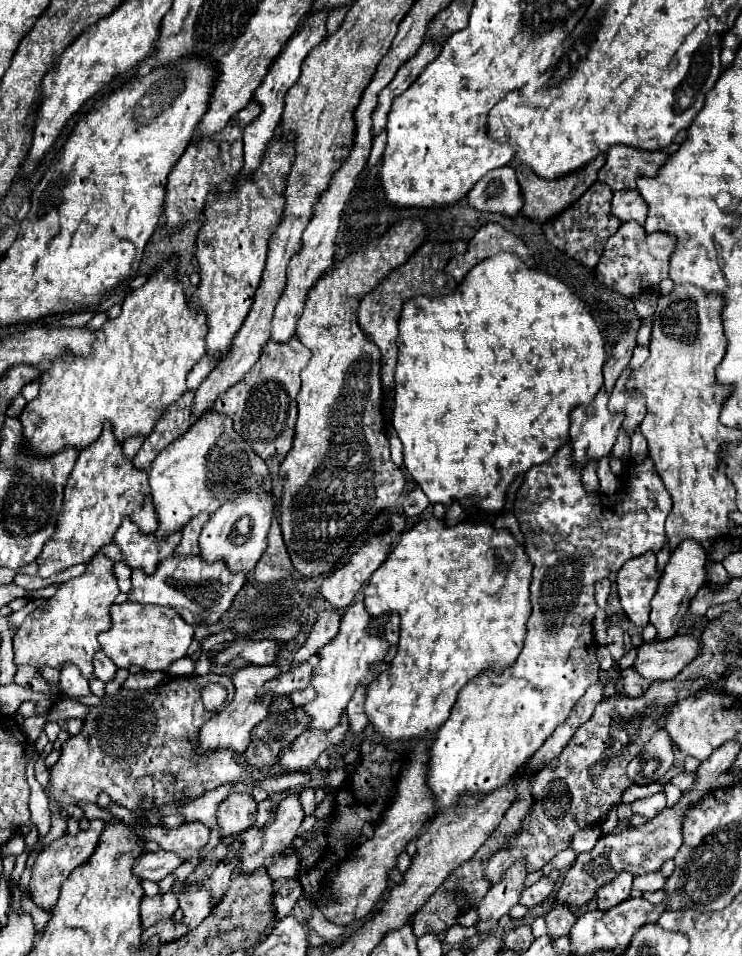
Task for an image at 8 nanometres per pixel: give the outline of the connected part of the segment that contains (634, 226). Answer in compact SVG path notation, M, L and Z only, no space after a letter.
M626 221L606 241L604 253L600 255L600 261L594 269L596 279L620 295L634 297L650 287L658 287L660 281L668 277L668 263L670 263L670 255L674 247L676 247L674 235L666 235L660 231L646 233L640 223Z

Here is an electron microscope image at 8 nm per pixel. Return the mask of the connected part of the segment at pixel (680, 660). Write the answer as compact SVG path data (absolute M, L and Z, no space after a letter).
M678 633L674 639L644 643L638 647L638 659L634 669L642 677L656 679L672 679L676 677L688 663L692 663L702 651L700 639L690 633Z

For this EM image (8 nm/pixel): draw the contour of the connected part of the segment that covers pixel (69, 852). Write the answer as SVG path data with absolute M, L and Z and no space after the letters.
M92 819L88 829L80 829L78 835L64 835L60 837L60 843L50 843L46 845L38 857L36 857L36 863L34 863L34 873L32 873L32 881L30 881L30 891L34 895L34 903L42 909L48 909L48 907L54 907L56 901L58 901L58 895L60 895L60 885L62 881L76 869L80 867L82 863L88 861L88 857L94 853L96 845L98 845L98 837L104 829L104 823L100 819Z

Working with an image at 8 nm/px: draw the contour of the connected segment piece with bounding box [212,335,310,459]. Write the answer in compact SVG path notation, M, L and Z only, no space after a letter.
M294 335L290 343L266 341L258 363L238 381L230 391L224 391L216 399L214 411L224 413L234 419L234 429L252 445L256 455L262 459L282 457L290 451L294 441L294 425L298 417L296 395L300 391L300 371L308 365L310 351Z

